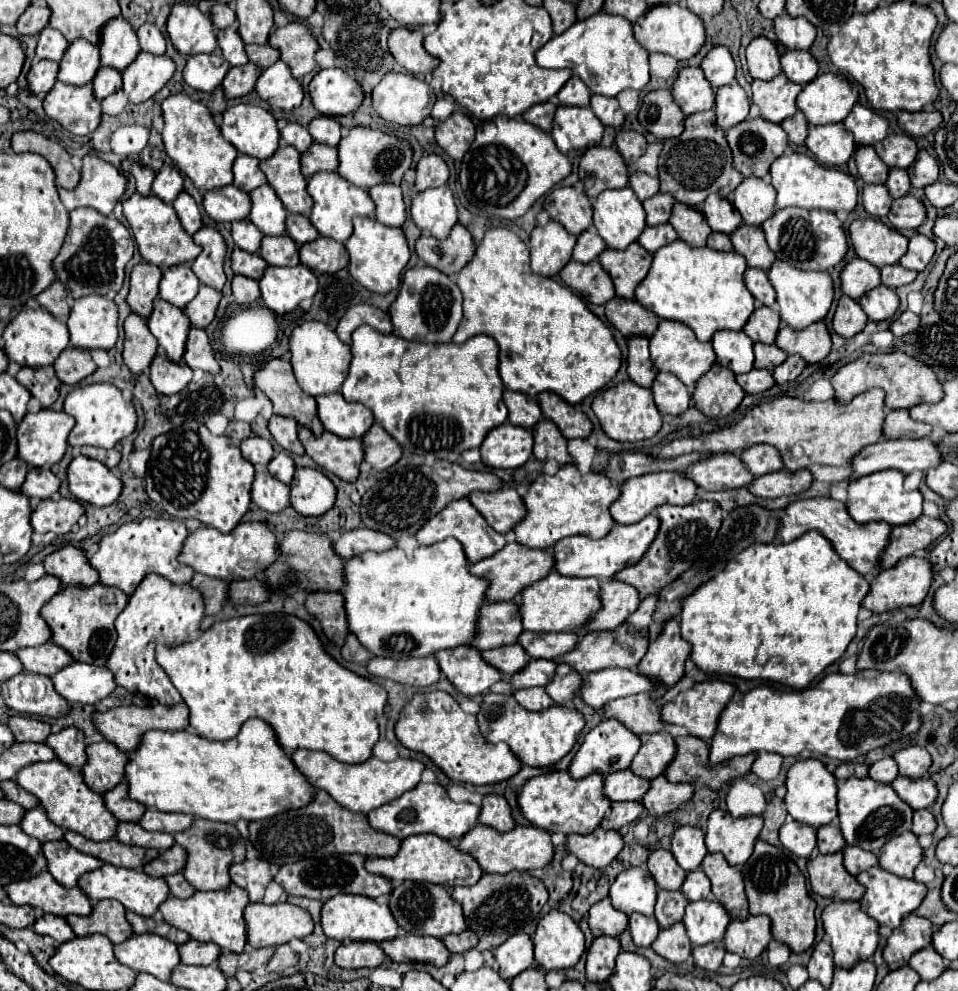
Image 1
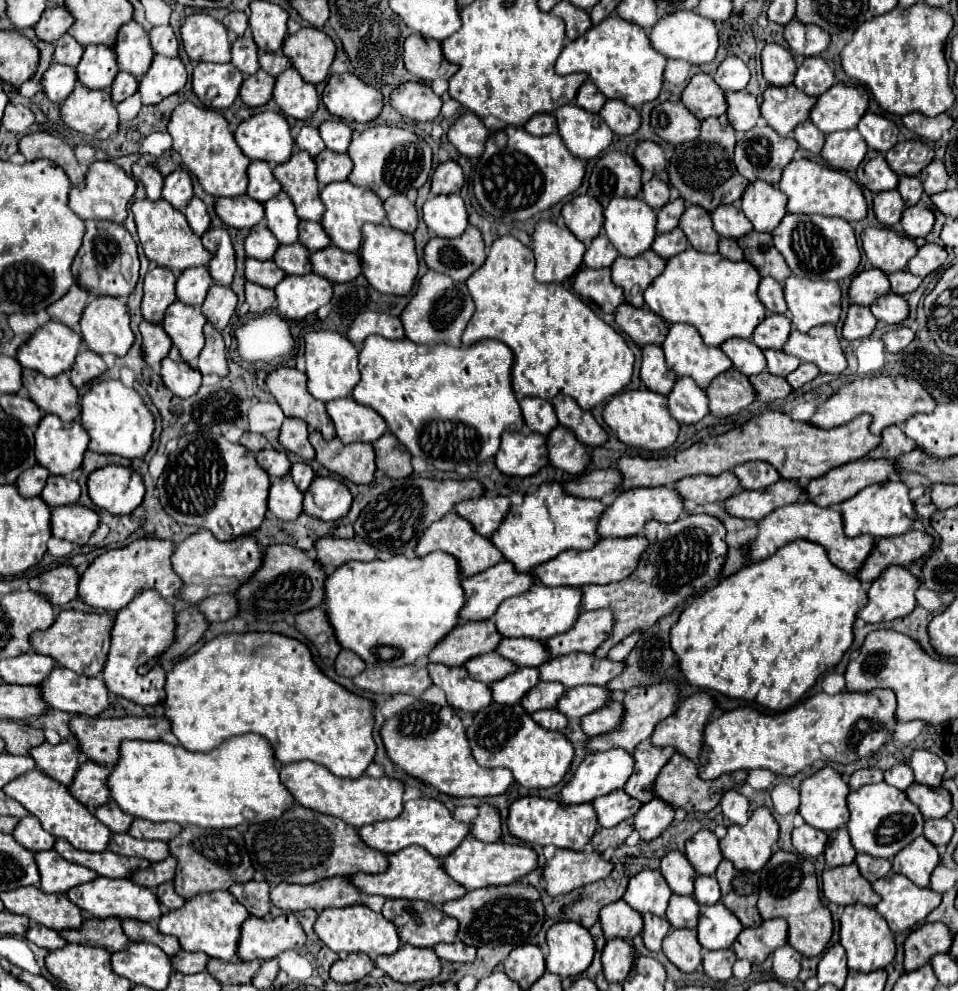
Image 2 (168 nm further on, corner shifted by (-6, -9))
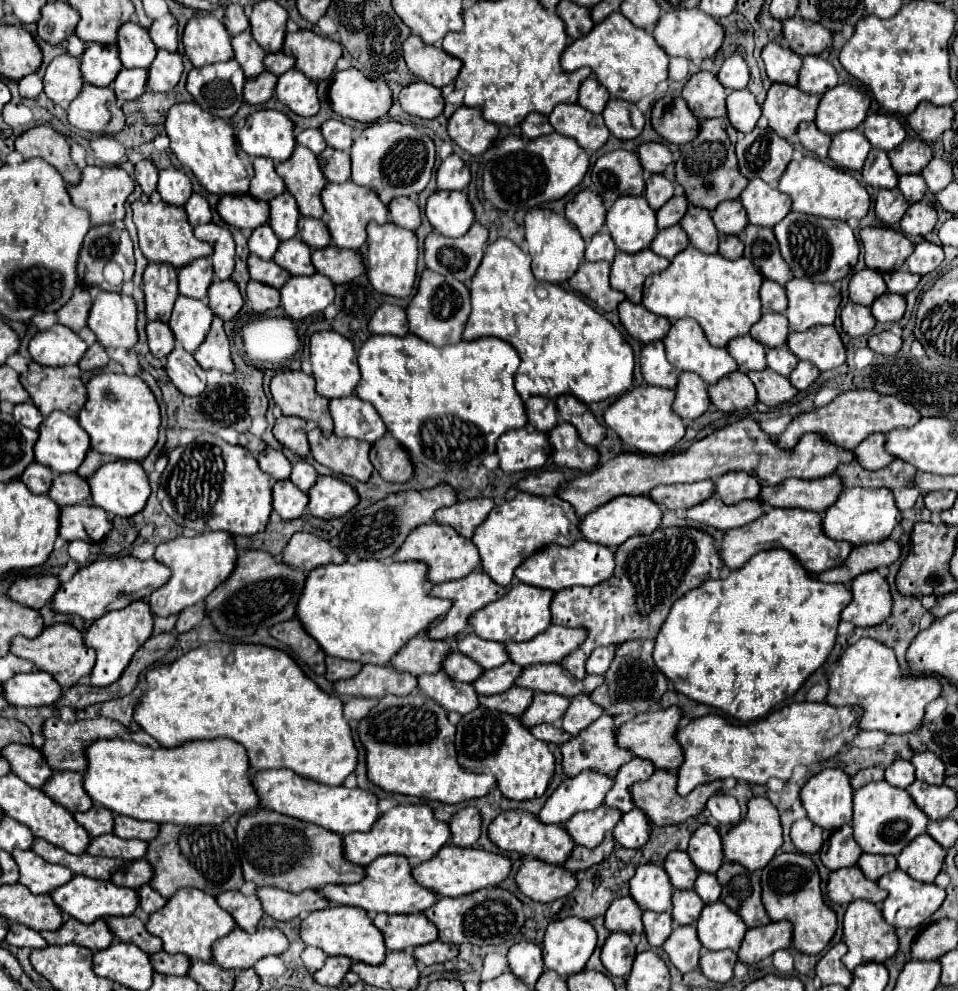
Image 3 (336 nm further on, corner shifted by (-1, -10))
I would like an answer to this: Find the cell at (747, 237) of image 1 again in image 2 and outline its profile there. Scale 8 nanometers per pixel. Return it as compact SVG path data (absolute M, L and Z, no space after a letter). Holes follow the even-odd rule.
M750 231L748 235L738 239L746 261L750 261L762 277L774 277L784 281L790 275L790 267L784 263L780 251L776 251L770 233Z

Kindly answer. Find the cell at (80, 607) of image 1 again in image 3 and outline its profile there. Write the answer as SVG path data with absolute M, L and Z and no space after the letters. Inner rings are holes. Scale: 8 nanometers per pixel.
M71 624L47 626L37 638L31 640L25 636L15 636L15 640L11 642L11 652L15 656L31 660L39 670L49 672L63 688L71 688L79 682L79 678L89 676L95 666L95 650L83 644L83 632L79 632Z

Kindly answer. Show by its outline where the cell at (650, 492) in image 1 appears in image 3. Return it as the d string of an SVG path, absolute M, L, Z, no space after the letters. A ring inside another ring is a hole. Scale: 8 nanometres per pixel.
M617 496L607 504L599 506L595 512L587 514L583 524L579 524L579 532L583 534L583 538L591 542L615 548L631 536L651 534L653 530L659 528L661 518L663 518L663 510L651 500L651 496Z

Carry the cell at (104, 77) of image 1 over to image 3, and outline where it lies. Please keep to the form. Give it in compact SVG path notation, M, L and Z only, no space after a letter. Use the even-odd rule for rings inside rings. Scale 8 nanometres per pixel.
M121 68L119 76L113 82L113 90L119 102L129 102L139 98L145 92L145 82L147 82L147 70L143 68L135 68L135 70L127 70Z

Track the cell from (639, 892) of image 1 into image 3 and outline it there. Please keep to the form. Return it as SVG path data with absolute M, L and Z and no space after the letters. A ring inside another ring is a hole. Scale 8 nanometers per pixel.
M643 864L637 868L635 876L629 882L631 898L641 910L653 912L671 912L671 894L673 886L667 872L655 864Z

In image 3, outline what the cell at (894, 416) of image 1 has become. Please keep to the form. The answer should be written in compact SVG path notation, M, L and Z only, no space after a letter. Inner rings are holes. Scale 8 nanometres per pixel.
M877 432L877 434L867 436L867 438L855 448L857 462L859 462L865 470L879 470L879 468L889 466L889 464L895 460L895 456L887 454L885 444L887 444L885 434L879 434L879 432Z

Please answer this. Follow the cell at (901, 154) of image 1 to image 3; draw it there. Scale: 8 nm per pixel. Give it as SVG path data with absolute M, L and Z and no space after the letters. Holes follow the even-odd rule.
M907 138L903 140L903 144L899 144L899 148L893 148L889 152L891 166L899 176L921 172L931 158L933 154L931 154L929 144L919 138Z

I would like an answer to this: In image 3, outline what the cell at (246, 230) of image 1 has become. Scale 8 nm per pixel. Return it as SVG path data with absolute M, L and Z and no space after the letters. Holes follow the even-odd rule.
M269 224L255 228L249 238L249 252L263 260L271 260L277 246L279 246L279 238L275 236L275 232L271 232Z

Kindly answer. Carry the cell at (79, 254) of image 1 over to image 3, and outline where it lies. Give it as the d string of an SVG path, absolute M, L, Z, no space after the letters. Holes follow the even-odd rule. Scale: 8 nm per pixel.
M111 224L111 226L93 226L87 236L85 236L85 242L83 242L83 248L79 252L79 264L77 264L77 274L81 278L81 282L85 286L97 286L101 290L107 290L107 292L119 292L117 286L111 286L105 276L103 276L103 268L107 262L117 262L125 274L125 282L129 282L133 278L133 272L135 272L135 258L133 258L133 242L129 238L129 232L117 224Z

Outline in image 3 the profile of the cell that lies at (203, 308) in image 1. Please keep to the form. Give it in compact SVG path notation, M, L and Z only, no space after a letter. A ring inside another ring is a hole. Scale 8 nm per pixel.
M215 280L209 286L209 308L215 316L219 316L223 322L229 322L243 306L243 298L239 288L231 280Z

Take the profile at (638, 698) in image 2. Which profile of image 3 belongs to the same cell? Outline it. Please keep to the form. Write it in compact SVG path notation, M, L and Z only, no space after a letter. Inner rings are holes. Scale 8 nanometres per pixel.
M603 714L595 724L591 724L587 730L583 730L579 736L565 742L561 746L565 776L575 776L587 768L595 768L597 772L603 772L603 774L615 774L619 766L627 764L633 758L633 752L629 748L621 748L617 744L617 728L619 728L617 718L611 714Z

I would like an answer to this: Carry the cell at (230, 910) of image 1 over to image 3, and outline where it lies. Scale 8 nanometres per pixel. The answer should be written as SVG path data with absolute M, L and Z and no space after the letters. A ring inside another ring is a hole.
M181 888L167 902L169 904L165 904L159 912L151 914L151 918L147 922L147 930L153 936L159 936L163 940L165 952L169 952L169 954L183 952L191 960L209 962L211 960L211 946L235 928L233 916L217 904L215 896L207 896L205 892L201 892L197 888Z

